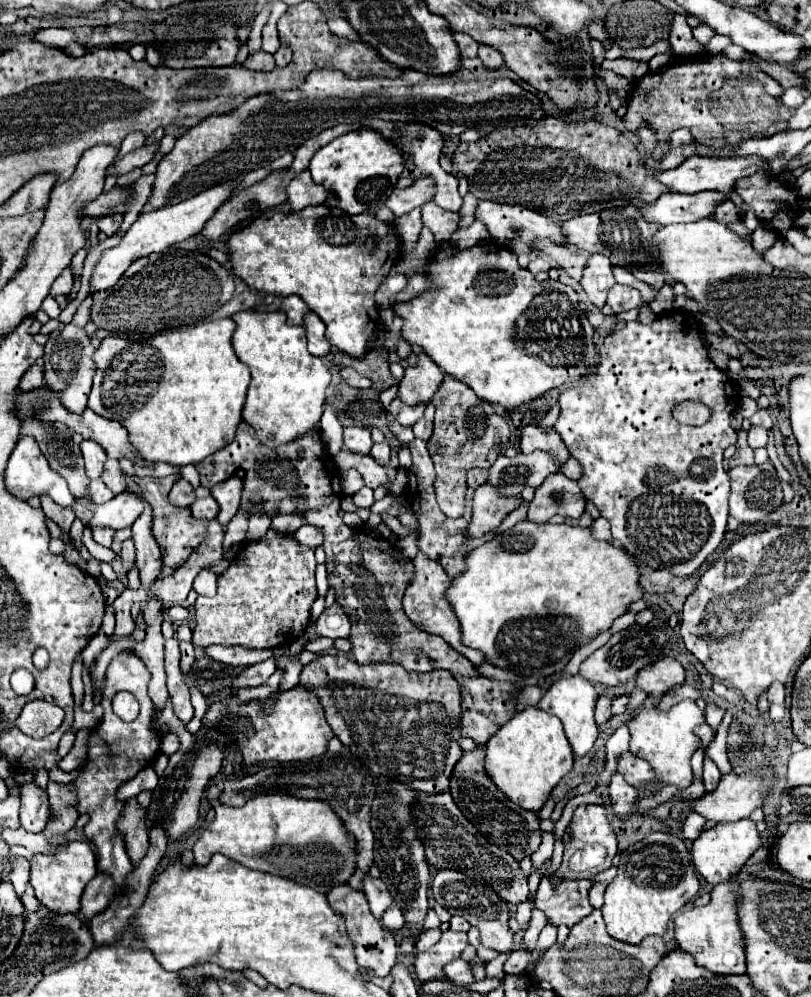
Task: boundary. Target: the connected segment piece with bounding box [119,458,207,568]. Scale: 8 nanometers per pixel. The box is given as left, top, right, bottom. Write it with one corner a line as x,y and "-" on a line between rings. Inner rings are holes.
121,458
121,468
125,474
129,474
141,488
143,492
143,498
149,502
151,510
153,510
153,538
157,540
161,552
163,552
163,564
165,566
171,566
171,568
177,568
181,566
189,554
197,548
197,544
201,544
201,540
205,538
205,532
207,532
207,522
205,520
195,520
191,516
191,510
189,508
179,508
179,506
173,506
169,500
167,500
167,494
169,494
169,488
173,486
173,482
177,480
177,476
167,476
167,478
139,478
133,470
133,466

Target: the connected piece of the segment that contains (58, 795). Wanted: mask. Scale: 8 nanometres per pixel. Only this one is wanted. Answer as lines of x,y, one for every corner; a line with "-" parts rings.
49,780
47,796
49,796
51,810
49,810
49,822
43,830
43,834
53,836
53,834
69,832
79,818
77,790
73,786
63,786
63,784

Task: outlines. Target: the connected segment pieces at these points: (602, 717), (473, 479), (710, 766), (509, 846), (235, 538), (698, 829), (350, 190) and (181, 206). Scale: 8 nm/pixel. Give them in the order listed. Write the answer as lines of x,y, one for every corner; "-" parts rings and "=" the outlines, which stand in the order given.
601,694
601,696
597,698
597,706
595,706
597,726
605,724
609,718
611,718
611,698
607,698
605,694
=
477,468
473,472
469,472
469,488
467,488
467,504
471,506
473,500
473,492
475,488
479,488
481,484
485,484
489,480
489,470
487,468
=
705,754
705,760
703,760
703,780
705,780
705,790
713,790
717,786
721,778
721,772
719,768
715,766
715,762
=
477,746
471,752
463,752
463,756
453,768
449,792
455,804
459,806
459,810
463,812
463,816
479,830
479,834
483,834
491,844
499,846
501,850
509,852
517,862
521,862
525,856
531,856
541,844
543,830
539,826
539,818
533,812
525,812
517,808
517,804
505,798
505,794
485,774
483,760
485,760
483,746
=
241,508
233,520
229,522
229,530
225,534
225,542
223,542
223,550
229,550
233,544
243,542
247,538
247,524
249,524
249,512
247,508
=
692,812
684,821
683,824
683,837
684,839
694,841
703,832
703,827
706,819
700,814
=
359,128
319,148
311,158
309,172
317,184
329,188
331,198
327,200
327,206
337,206
349,214
361,214
373,212
377,206
385,204
403,172
403,166
403,152
393,142
373,128
=
239,180
217,184
213,188
207,188
205,192
199,192
197,196
193,196
189,200
183,200
183,202
175,204
175,206
165,206
161,210
141,214
137,218
137,222
127,230
121,244
103,252
103,256
101,256
101,260
99,260
97,268
95,268
95,274
91,278
91,292
105,290
105,288
111,288
113,284
117,284
117,280
125,274
129,264
135,262
137,258
149,256
151,252
163,252
165,248
199,234
203,230
203,226
213,218
217,208
221,204
225,204
225,200
229,200
233,196
233,190
235,190
237,184
239,184

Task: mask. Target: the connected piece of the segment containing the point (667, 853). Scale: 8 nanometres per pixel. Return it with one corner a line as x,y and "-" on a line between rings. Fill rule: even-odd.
655,832
621,852
619,874
607,886
605,904
601,908
605,924
607,924
607,932
615,940
621,940
627,944
641,944
641,940
647,936
663,936
667,932
671,914
679,912
687,902
691,902
697,896
697,892
699,892
699,880
697,880
697,874
695,874
695,868
691,862
691,854
689,854
685,842
675,834

